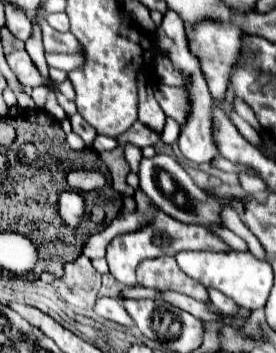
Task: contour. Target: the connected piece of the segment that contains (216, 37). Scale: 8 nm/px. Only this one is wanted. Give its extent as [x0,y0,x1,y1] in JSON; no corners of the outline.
[186,22,242,102]

